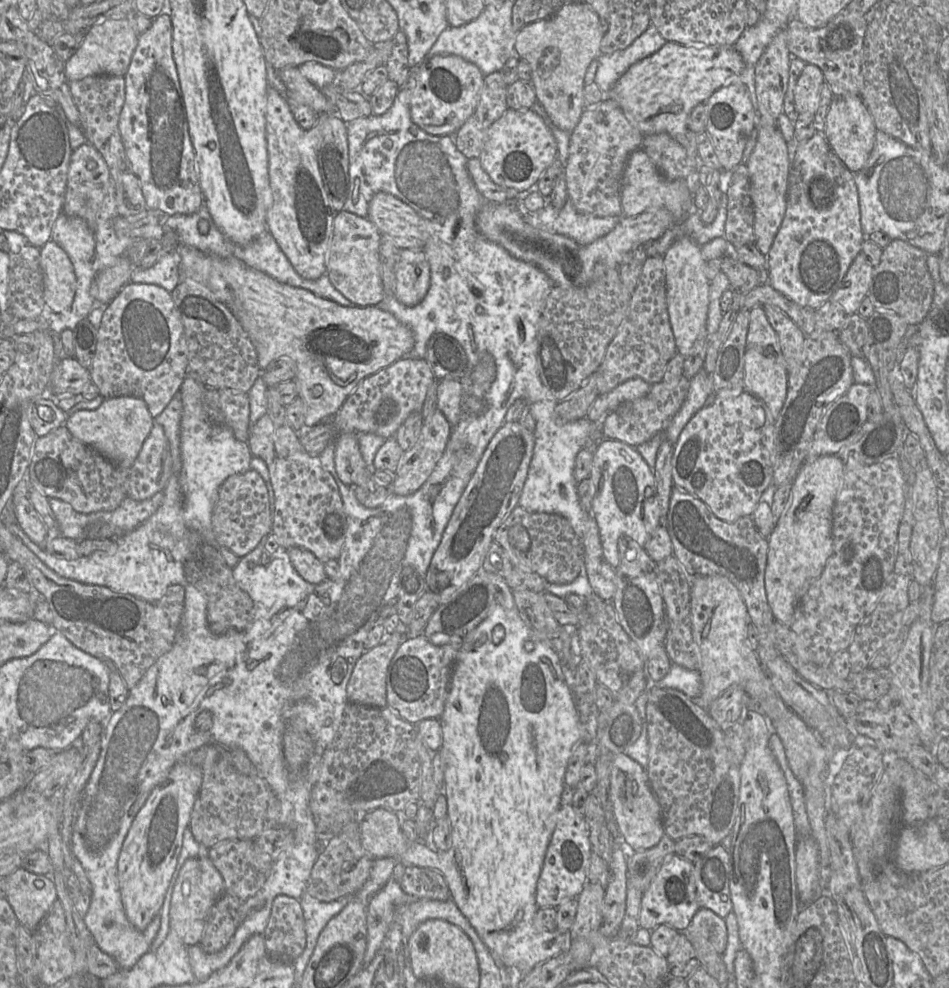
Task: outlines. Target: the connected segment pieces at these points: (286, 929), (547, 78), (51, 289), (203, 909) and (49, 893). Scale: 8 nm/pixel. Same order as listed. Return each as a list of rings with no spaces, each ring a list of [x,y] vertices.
[[[287,895],[275,897],[263,939],[268,955],[274,960],[294,962],[302,954],[306,932],[299,899]]]
[[[583,2],[565,4],[552,16],[527,24],[516,33],[515,55],[529,64],[536,99],[562,131],[572,133],[580,120],[585,73],[589,64],[601,55],[603,36],[597,13]]]
[[[52,239],[40,248],[46,310],[62,313],[72,304],[76,291],[74,267],[67,253]]]
[[[208,857],[187,859],[177,877],[169,911],[170,930],[187,946],[199,945],[208,911],[226,892],[224,880]]]
[[[19,868],[8,877],[7,901],[17,920],[32,933],[57,900],[55,884],[41,874]]]

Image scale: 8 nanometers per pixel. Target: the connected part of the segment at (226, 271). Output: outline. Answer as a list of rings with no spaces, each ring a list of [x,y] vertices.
[[[182,243],[175,251],[180,256],[181,279],[191,279],[204,285],[232,311],[253,343],[262,371],[279,357],[288,356],[294,360],[296,374],[293,381],[298,397],[305,405],[304,424],[308,427],[329,420],[363,379],[407,356],[414,346],[412,331],[379,306],[339,305],[308,290],[283,284],[235,257],[219,258]]]

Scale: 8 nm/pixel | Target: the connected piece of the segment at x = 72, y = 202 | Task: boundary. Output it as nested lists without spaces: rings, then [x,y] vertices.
[[[90,143],[72,151],[68,167],[67,186],[62,212],[84,219],[90,228],[96,227],[96,216],[111,183],[109,169],[100,153]]]

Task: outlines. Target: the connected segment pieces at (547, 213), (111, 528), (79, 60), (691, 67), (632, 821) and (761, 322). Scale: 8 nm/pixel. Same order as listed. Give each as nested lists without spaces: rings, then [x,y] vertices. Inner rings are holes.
[[[569,199],[561,209],[556,209],[547,203],[541,210],[530,213],[523,211],[523,217],[535,228],[564,235],[582,246],[591,244],[608,234],[620,219],[579,213]]]
[[[162,492],[142,501],[127,497],[121,505],[113,511],[99,511],[83,514],[74,510],[67,502],[63,502],[56,498],[49,498],[50,507],[58,523],[57,534],[74,541],[81,541],[84,539],[115,539],[126,535],[153,515],[162,501]]]
[[[127,17],[110,18],[91,26],[75,54],[65,63],[65,75],[69,82],[88,76],[124,76],[137,47],[139,35],[134,31]]]
[[[666,42],[652,55],[633,64],[616,82],[607,96],[612,96],[621,107],[626,118],[643,134],[667,133],[686,150],[692,158],[698,158],[697,135],[687,126],[692,109],[722,87],[731,76],[739,76],[746,68],[739,52],[730,45],[685,46]]]
[[[624,753],[617,754],[612,761],[610,796],[623,845],[632,852],[656,846],[665,833],[660,805],[650,787],[647,772]]]
[[[763,307],[750,310],[749,330],[744,354],[744,391],[757,397],[777,419],[787,395],[788,371],[778,336],[771,327]]]

